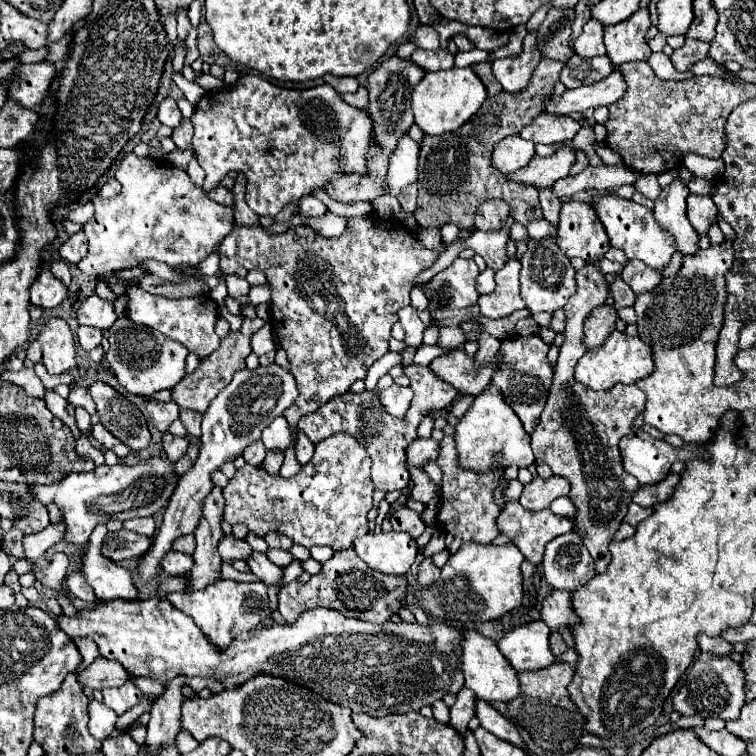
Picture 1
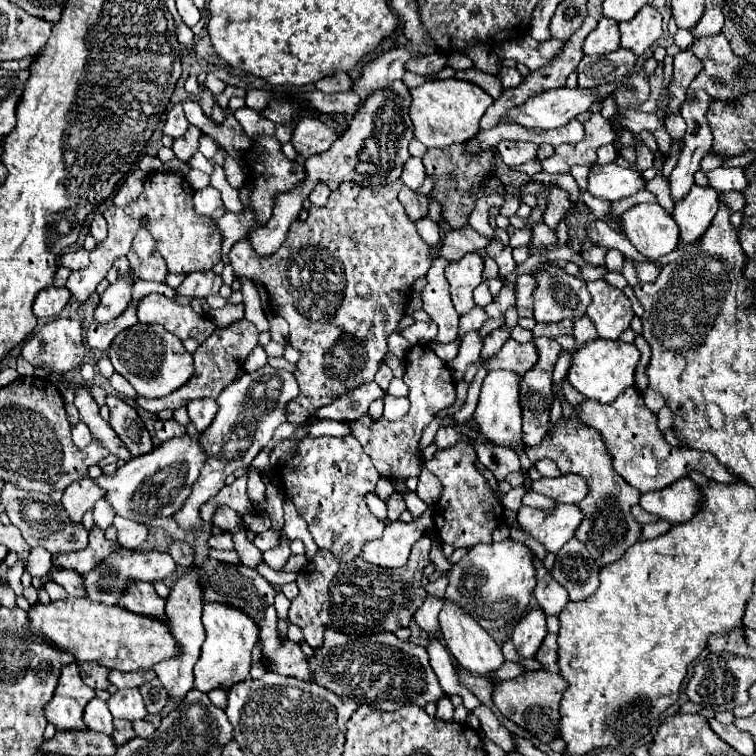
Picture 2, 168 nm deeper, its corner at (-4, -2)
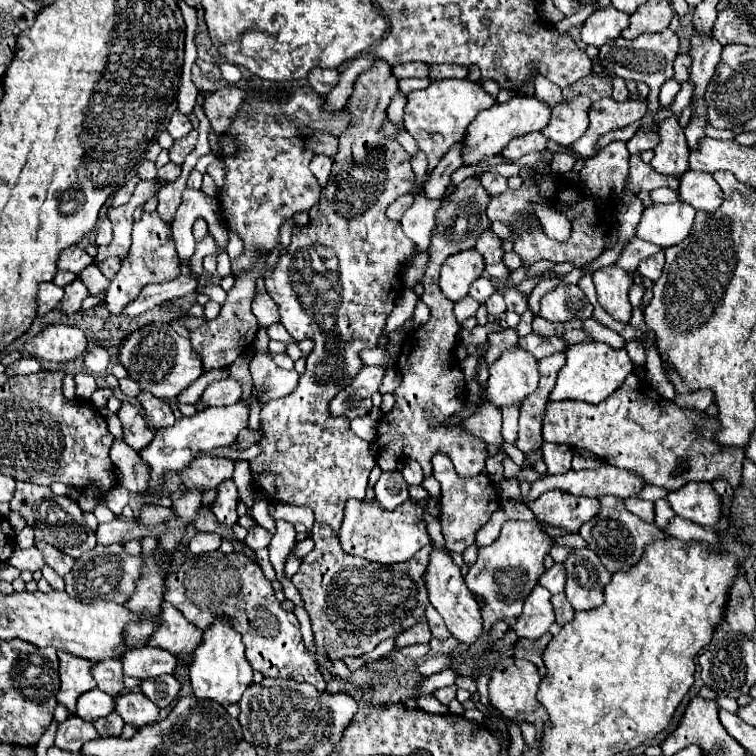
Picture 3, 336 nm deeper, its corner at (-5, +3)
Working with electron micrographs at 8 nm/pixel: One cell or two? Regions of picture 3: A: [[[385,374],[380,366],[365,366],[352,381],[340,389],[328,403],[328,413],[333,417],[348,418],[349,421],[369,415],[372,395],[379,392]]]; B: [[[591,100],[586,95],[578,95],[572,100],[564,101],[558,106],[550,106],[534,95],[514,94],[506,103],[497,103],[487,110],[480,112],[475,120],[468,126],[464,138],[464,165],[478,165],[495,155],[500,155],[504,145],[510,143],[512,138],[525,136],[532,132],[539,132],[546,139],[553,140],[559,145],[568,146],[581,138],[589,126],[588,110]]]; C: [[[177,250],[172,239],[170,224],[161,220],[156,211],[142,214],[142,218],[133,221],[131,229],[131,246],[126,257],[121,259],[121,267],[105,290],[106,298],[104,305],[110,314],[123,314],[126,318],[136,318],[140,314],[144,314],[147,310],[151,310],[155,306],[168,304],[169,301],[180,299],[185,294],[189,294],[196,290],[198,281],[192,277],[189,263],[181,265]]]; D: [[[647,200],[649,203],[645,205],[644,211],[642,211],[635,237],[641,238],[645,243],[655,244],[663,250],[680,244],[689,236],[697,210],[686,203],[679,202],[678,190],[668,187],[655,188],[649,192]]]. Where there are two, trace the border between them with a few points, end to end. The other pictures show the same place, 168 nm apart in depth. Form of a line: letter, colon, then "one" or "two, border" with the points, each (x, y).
A: one
B: two, border (555, 107), (551, 112), (549, 122), (540, 130)
C: two, border (181, 265), (180, 273), (174, 279), (146, 283), (137, 295), (120, 311), (121, 313)
D: two, border (678, 202), (663, 203), (649, 203)

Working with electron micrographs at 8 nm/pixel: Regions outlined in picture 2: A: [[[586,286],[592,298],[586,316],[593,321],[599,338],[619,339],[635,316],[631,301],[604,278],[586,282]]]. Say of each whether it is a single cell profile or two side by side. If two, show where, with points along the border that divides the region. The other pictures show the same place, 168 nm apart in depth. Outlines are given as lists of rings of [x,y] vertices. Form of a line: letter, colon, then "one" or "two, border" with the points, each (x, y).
A: one

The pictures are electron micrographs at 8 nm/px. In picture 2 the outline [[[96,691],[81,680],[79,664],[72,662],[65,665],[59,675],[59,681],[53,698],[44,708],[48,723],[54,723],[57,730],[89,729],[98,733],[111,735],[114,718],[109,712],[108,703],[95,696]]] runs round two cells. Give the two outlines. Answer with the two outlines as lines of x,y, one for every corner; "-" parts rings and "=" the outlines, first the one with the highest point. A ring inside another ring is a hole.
79,664
65,665
53,698
44,708
48,723
54,723
57,730
87,729
83,712
87,703
95,698
96,691
81,680
=
96,696
87,703
83,712
83,722
85,722
87,729
111,735
113,733
113,721
114,718
109,712
106,701

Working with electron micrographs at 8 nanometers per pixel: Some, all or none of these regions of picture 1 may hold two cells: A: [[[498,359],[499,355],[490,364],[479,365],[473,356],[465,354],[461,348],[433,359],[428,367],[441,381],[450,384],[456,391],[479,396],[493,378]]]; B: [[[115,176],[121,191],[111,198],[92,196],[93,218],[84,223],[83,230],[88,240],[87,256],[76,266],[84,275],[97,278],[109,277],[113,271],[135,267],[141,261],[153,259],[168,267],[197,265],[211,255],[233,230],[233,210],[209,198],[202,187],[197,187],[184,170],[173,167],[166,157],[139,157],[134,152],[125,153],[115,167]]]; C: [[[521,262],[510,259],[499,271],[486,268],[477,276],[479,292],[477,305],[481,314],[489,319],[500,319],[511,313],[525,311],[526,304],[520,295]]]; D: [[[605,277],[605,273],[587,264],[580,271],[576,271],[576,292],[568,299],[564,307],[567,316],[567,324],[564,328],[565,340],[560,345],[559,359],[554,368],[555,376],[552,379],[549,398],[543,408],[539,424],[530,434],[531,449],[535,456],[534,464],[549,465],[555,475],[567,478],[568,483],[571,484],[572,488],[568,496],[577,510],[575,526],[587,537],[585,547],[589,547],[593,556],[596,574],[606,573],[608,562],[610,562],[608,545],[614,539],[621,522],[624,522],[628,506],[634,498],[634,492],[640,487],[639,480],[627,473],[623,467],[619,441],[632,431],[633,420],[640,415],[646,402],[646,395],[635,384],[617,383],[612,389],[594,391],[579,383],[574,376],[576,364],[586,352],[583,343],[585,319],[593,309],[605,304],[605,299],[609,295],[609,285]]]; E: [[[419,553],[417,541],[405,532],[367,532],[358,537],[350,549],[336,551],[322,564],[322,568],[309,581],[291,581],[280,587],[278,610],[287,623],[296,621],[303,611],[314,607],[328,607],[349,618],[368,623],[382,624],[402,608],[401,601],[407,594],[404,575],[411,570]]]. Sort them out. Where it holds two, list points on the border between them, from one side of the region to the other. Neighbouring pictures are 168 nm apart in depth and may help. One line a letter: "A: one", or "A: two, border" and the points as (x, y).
A: one
B: one
C: two, border (495, 272), (495, 289), (488, 296), (480, 296)
D: one
E: two, border (352, 547), (354, 552), (375, 570), (403, 576)

